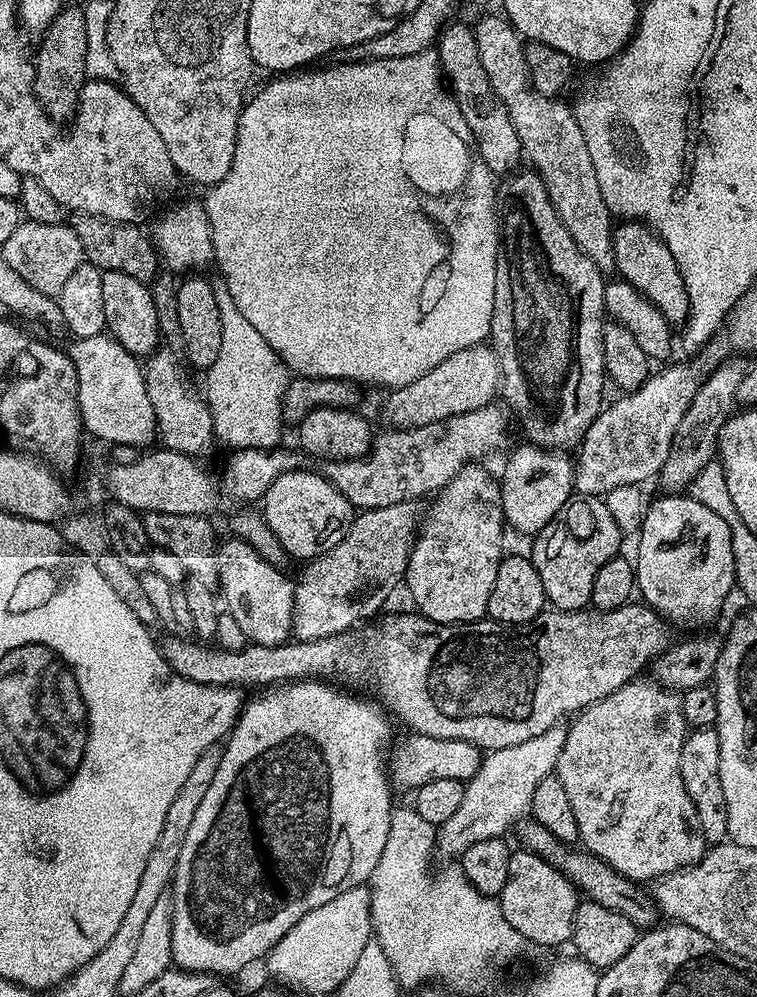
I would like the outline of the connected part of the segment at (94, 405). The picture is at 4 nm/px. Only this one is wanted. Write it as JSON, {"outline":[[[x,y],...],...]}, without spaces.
{"outline":[[[110,334],[76,340],[73,345],[70,355],[78,374],[78,406],[83,431],[105,440],[108,446],[121,444],[144,450],[155,445],[158,440],[156,415],[154,406],[150,406],[150,394],[146,394],[141,361]]]}

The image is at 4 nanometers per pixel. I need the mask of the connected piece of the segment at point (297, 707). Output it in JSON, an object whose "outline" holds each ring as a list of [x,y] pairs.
{"outline":[[[316,678],[280,682],[265,687],[261,696],[254,697],[249,704],[247,701],[241,707],[240,716],[220,753],[214,782],[210,782],[206,794],[202,794],[198,810],[194,810],[194,822],[190,822],[186,842],[182,842],[172,875],[172,959],[175,967],[183,968],[185,972],[240,972],[255,960],[263,961],[273,946],[291,930],[294,922],[301,920],[310,910],[326,906],[330,898],[338,898],[338,894],[367,885],[371,881],[372,871],[378,866],[378,858],[382,858],[382,850],[386,850],[394,807],[394,789],[386,771],[385,756],[386,745],[393,739],[392,724],[388,721],[389,713],[375,699],[359,700],[328,684],[331,683]]]}

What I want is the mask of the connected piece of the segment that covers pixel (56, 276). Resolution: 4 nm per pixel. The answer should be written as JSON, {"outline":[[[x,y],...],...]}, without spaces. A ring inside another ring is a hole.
{"outline":[[[27,218],[21,219],[18,230],[6,238],[2,246],[2,254],[14,271],[21,278],[26,278],[34,290],[42,290],[42,294],[56,298],[70,274],[78,270],[78,266],[85,263],[82,242],[78,242],[78,234],[67,223],[47,224],[46,222],[34,222]]]}

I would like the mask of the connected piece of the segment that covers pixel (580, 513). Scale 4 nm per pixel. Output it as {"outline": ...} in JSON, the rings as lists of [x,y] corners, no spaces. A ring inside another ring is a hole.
{"outline":[[[573,495],[531,541],[530,559],[538,570],[538,578],[542,578],[545,601],[561,612],[587,609],[592,602],[594,577],[621,551],[620,539],[618,522],[614,522],[599,495]]]}

